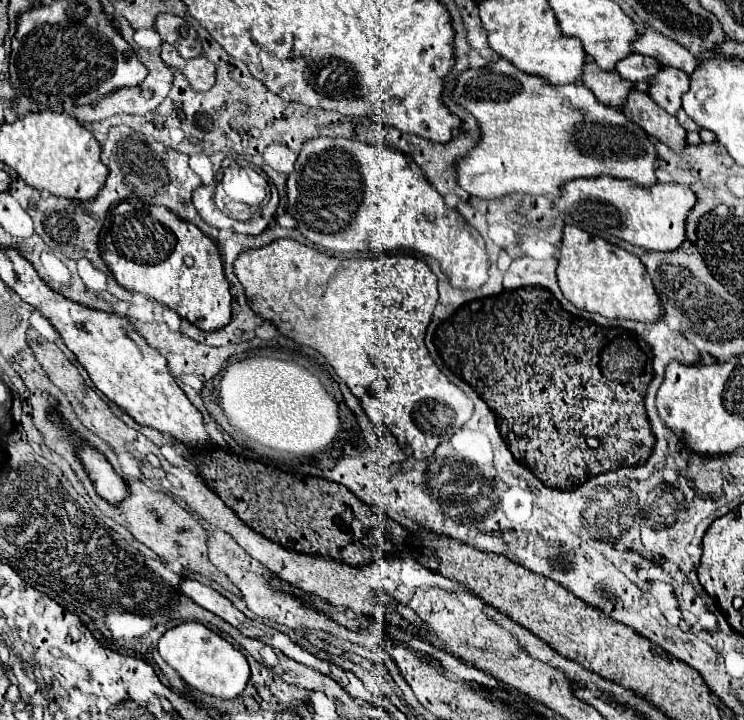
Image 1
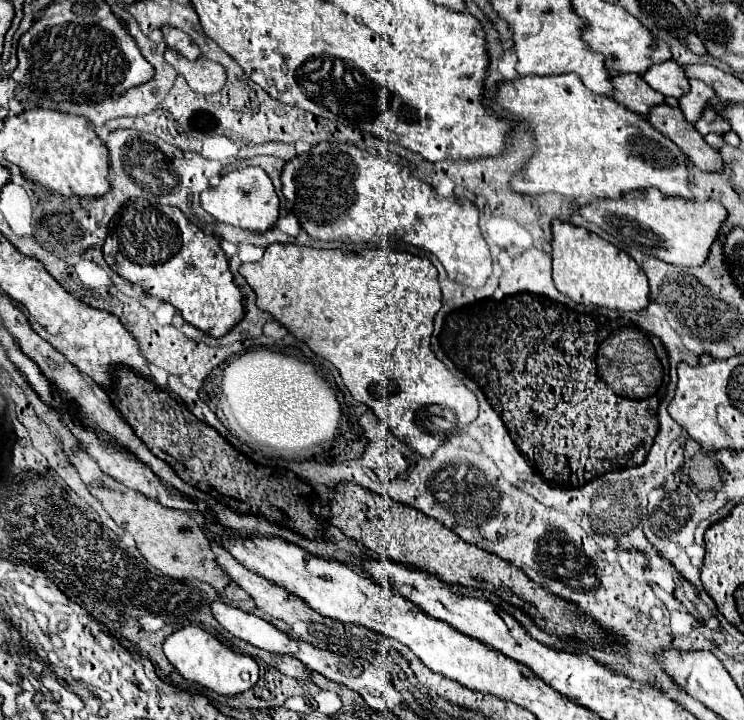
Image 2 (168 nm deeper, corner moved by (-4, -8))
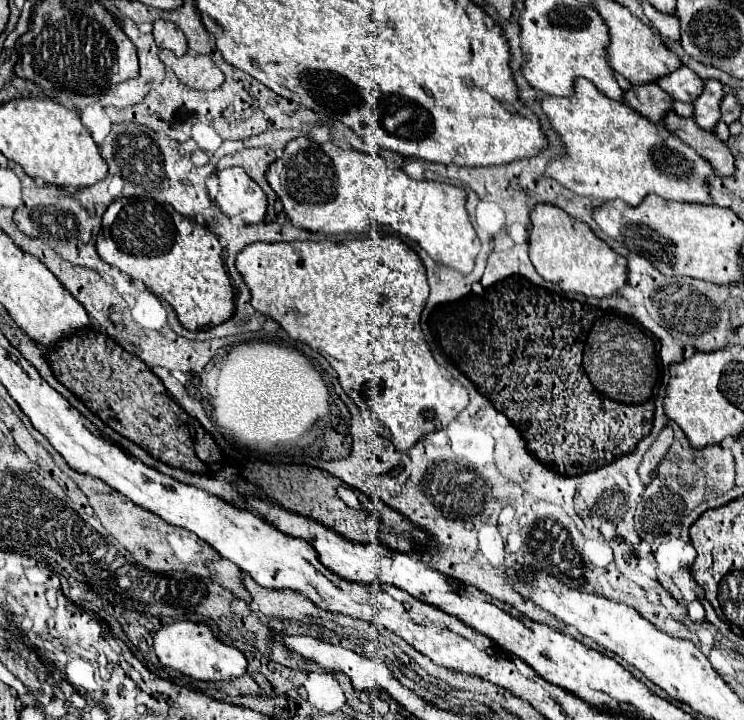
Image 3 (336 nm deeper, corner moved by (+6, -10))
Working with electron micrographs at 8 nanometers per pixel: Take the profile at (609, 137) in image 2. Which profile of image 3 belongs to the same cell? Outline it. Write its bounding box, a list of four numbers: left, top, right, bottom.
[541,78,715,206]

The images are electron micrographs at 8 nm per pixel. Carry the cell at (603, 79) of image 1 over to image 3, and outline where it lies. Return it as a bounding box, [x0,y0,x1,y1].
[625,84,675,122]

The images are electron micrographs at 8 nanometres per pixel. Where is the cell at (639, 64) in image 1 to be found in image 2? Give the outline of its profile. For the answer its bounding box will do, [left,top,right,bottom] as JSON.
[641,60,689,98]

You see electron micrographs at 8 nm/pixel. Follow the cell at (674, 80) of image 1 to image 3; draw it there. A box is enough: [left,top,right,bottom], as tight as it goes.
[693,80,725,130]

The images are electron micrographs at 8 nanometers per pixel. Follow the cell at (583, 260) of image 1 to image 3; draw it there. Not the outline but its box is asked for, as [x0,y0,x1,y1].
[529,202,627,298]

